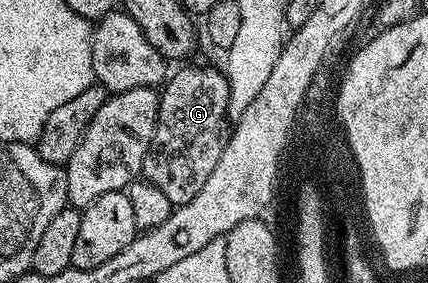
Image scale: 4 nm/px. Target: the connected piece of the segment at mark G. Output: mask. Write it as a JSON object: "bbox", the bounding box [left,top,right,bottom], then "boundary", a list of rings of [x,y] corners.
{"bbox":[143,66,231,207],"boundary":[[[185,66],[166,77],[159,93],[157,123],[145,157],[143,178],[161,189],[174,207],[179,207],[207,184],[207,176],[215,172],[215,164],[223,156],[231,130],[227,114],[229,82],[220,69]]]}

